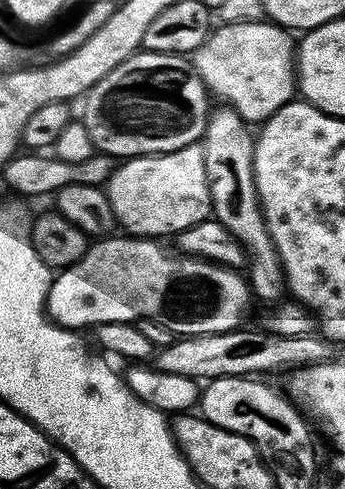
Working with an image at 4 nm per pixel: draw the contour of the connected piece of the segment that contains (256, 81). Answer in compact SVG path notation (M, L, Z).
M272 21L226 23L214 30L201 48L193 52L191 66L205 83L205 90L214 100L228 105L250 125L264 124L283 105L292 103L298 90L295 70L295 39L284 27Z

